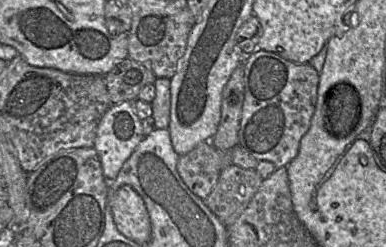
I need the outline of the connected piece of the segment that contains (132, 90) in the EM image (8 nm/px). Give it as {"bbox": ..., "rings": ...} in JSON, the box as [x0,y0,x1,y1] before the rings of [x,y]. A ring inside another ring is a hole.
{"bbox":[104,57,157,105],"rings":[[[127,57],[104,75],[104,79],[114,105],[124,101],[134,102],[141,89],[154,84],[157,77],[149,68]]]}

